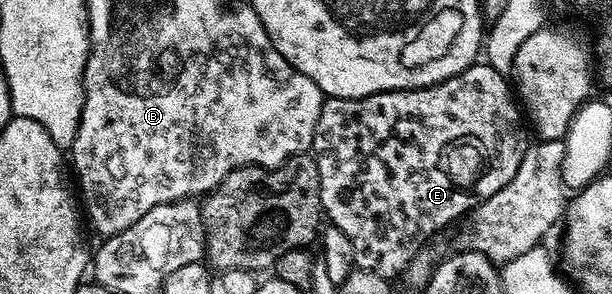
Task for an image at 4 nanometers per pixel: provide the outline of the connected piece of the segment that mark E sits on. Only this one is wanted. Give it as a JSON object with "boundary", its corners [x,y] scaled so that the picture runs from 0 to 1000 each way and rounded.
{"boundary":[[[776,211],[770,218],[768,228],[760,231],[752,252],[745,252],[729,276],[721,276],[717,286],[699,289],[698,299],[647,303],[644,313],[616,313],[606,327],[582,333],[580,340],[564,340],[562,333],[528,337],[526,371],[523,374],[523,415],[516,429],[516,456],[513,459],[513,483],[510,493],[510,527],[523,578],[523,687],[526,690],[531,745],[538,752],[544,772],[562,782],[562,796],[569,796],[569,823],[575,823],[575,837],[578,840],[578,891],[587,915],[595,922],[611,922],[614,932],[632,946],[655,942],[657,929],[662,925],[663,912],[673,891],[673,878],[694,837],[694,830],[701,830],[704,816],[717,799],[716,786],[719,786],[721,776],[732,772],[740,748],[752,745],[755,731],[760,738],[763,724],[776,711],[783,694],[792,687],[794,677],[804,670],[814,646],[835,619],[838,595],[843,592],[850,568],[851,541],[856,537],[856,524],[863,500],[863,473],[859,476],[859,449],[853,439],[853,422],[856,425],[856,395],[850,378],[848,344],[837,310],[835,276],[828,269],[828,262],[815,252],[804,221],[792,211]]]}

